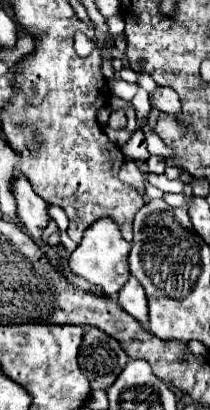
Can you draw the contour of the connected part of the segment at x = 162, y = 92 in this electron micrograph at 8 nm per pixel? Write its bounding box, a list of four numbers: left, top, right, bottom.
[149,87,181,113]

